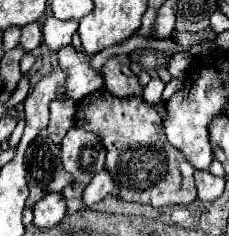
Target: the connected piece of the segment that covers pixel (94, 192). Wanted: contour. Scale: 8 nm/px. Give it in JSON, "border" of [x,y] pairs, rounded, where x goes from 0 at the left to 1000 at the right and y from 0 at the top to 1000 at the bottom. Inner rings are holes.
{"border":[[[445,716],[437,733],[410,742],[410,758],[367,801],[367,869],[402,877],[410,860],[428,860],[463,826],[480,826],[498,801],[507,801],[507,775],[498,775],[489,742],[472,733],[472,716]]]}

